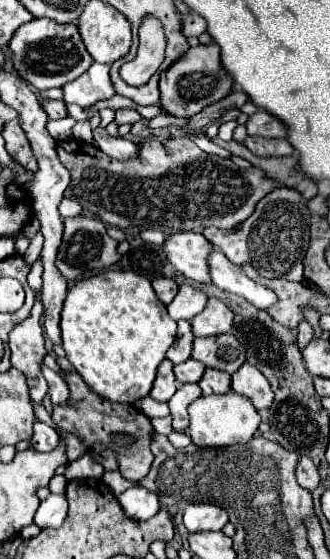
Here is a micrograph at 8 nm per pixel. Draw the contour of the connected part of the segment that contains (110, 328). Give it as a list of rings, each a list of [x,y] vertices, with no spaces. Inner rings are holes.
[[[110,269],[94,277],[72,283],[64,299],[60,329],[66,357],[70,365],[80,373],[84,383],[98,397],[108,399],[112,403],[128,403],[128,405],[150,393],[156,367],[162,363],[162,359],[166,357],[166,349],[176,339],[176,321],[170,319],[166,305],[160,303],[160,299],[156,297],[150,279],[146,279],[136,271],[120,271],[120,269]]]

